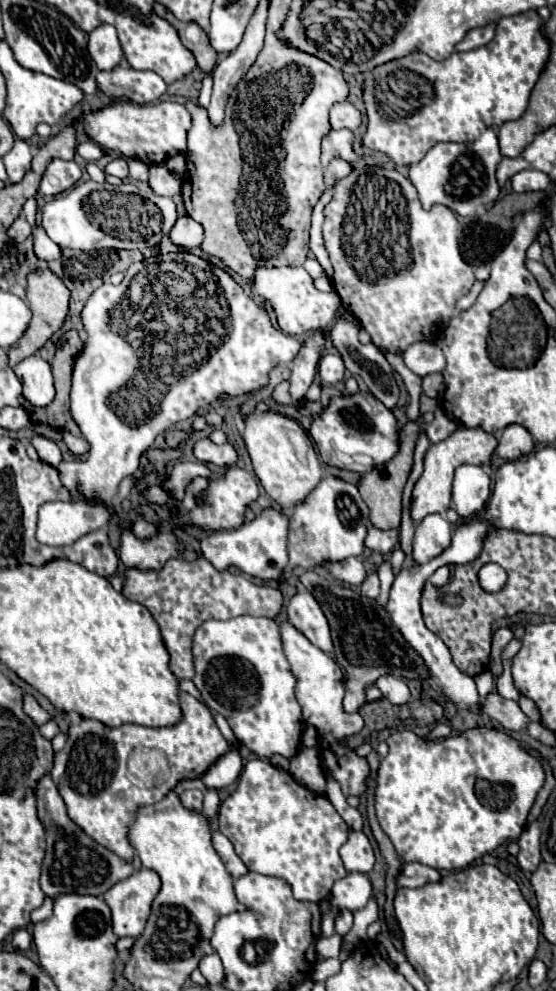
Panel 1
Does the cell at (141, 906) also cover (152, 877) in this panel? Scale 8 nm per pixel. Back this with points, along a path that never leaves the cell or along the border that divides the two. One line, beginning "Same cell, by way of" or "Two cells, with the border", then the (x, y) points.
Same cell, by way of (143, 891)

